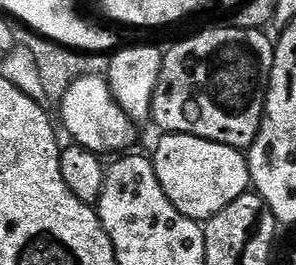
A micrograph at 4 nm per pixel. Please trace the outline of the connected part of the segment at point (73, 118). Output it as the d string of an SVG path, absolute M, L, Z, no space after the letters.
M90 73L75 80L67 89L65 96L59 100L59 107L61 119L65 122L70 137L73 138L70 140L76 146L85 147L99 156L109 157L114 153L128 152L132 148L129 146L137 139L138 124L129 119L127 113L123 113L123 109L111 93L108 78L100 74Z

